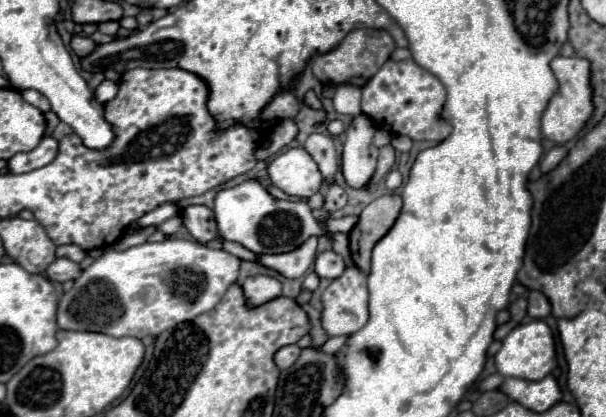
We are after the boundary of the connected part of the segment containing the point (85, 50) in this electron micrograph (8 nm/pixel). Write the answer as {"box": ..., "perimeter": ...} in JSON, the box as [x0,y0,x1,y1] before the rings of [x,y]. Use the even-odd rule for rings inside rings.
{"box":[71,36,95,56],"perimeter":[[[73,36],[71,38],[71,48],[77,56],[87,56],[95,48],[95,42],[87,36]]]}

